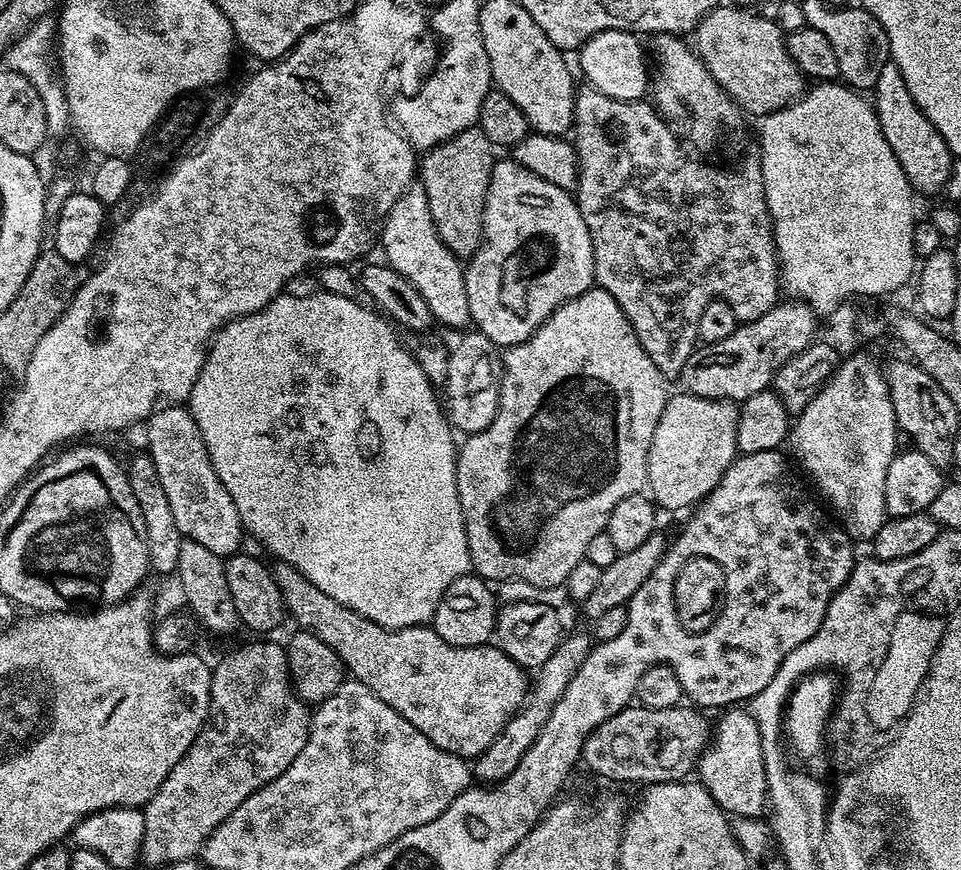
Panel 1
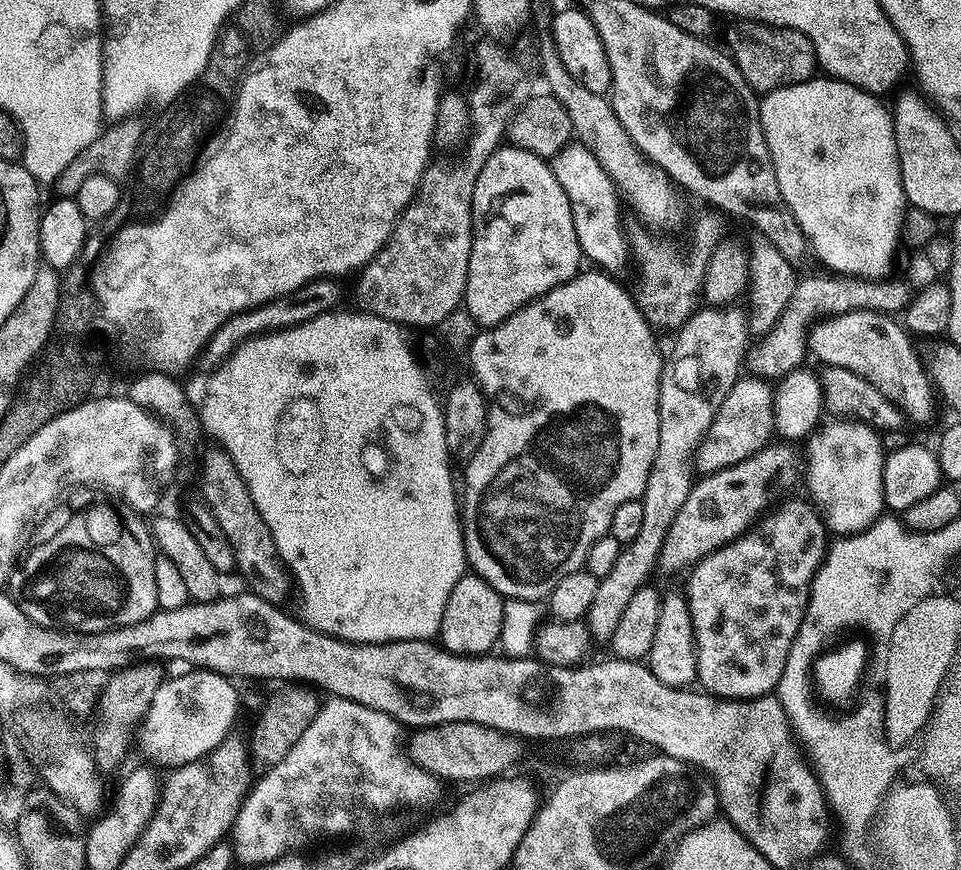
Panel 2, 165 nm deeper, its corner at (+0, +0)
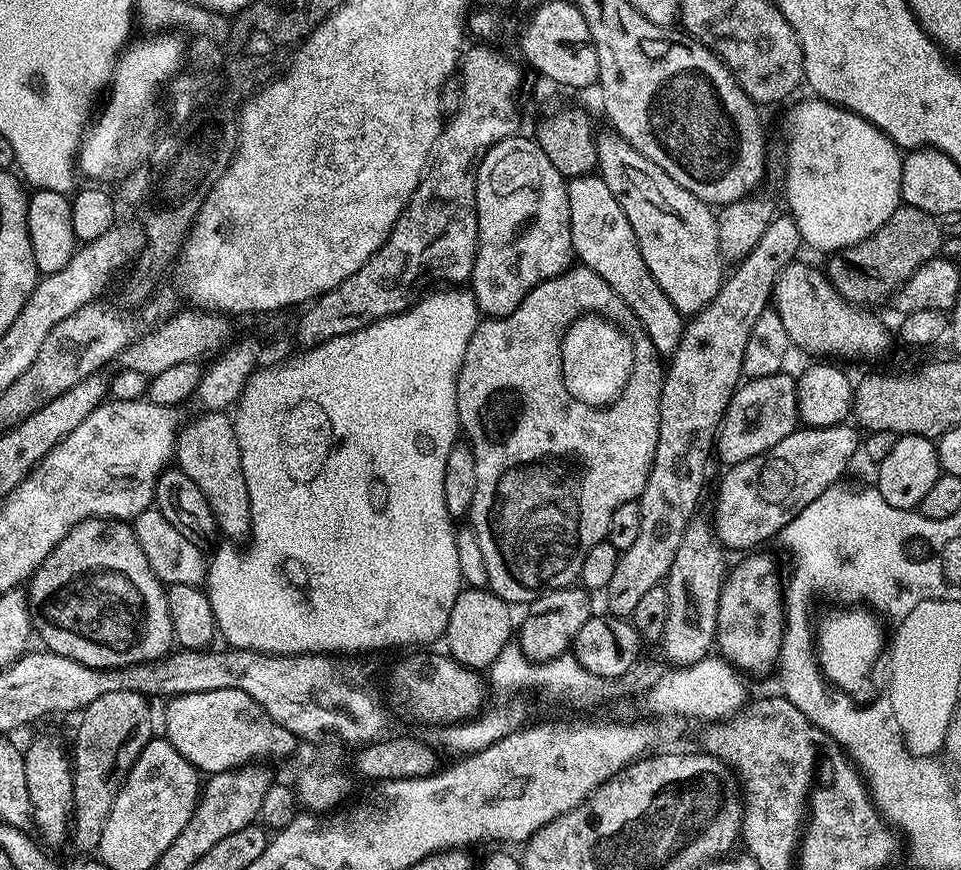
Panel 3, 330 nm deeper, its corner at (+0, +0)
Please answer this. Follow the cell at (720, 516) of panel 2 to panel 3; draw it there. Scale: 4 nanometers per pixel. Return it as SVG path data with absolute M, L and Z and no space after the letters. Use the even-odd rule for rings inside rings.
M851 423L825 428L797 427L778 446L770 446L746 462L738 462L727 469L716 496L714 531L725 549L756 550L771 536L779 537L785 526L818 494L822 494L841 479L840 476L862 448L862 432Z

